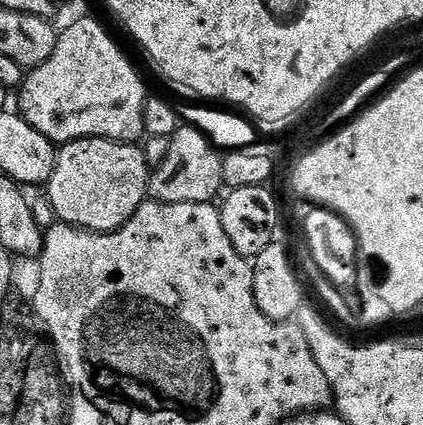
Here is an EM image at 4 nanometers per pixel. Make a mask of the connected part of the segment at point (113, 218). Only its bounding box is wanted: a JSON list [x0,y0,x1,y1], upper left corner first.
[45,138,148,234]

